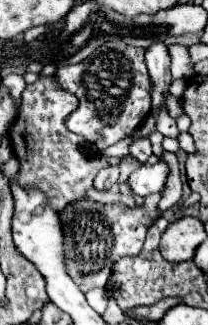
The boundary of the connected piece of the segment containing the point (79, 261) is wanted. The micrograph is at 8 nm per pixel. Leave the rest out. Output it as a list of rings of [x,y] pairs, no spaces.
[[[159,193],[149,195],[145,203],[135,209],[81,199],[79,203],[71,203],[71,207],[61,211],[63,227],[67,227],[67,239],[65,239],[67,273],[83,293],[95,287],[105,287],[113,263],[119,261],[121,257],[137,255],[143,249],[145,233],[149,225],[159,217],[157,213],[159,199],[161,199]]]

